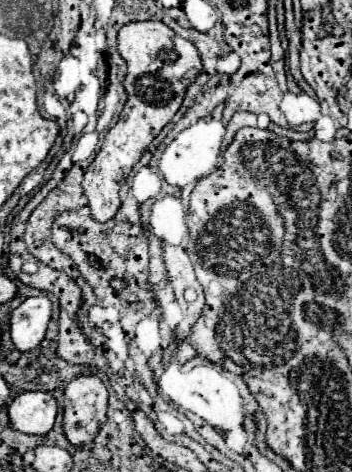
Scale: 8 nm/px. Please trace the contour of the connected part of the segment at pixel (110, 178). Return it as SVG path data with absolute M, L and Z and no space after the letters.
M161 21L127 23L121 27L117 43L129 71L123 83L127 91L127 105L117 125L105 135L95 161L85 171L83 193L89 199L89 211L95 221L109 221L115 217L121 207L119 191L125 185L131 169L139 163L159 131L179 111L189 83L197 79L199 71L203 71L197 47L191 41L175 35Z

